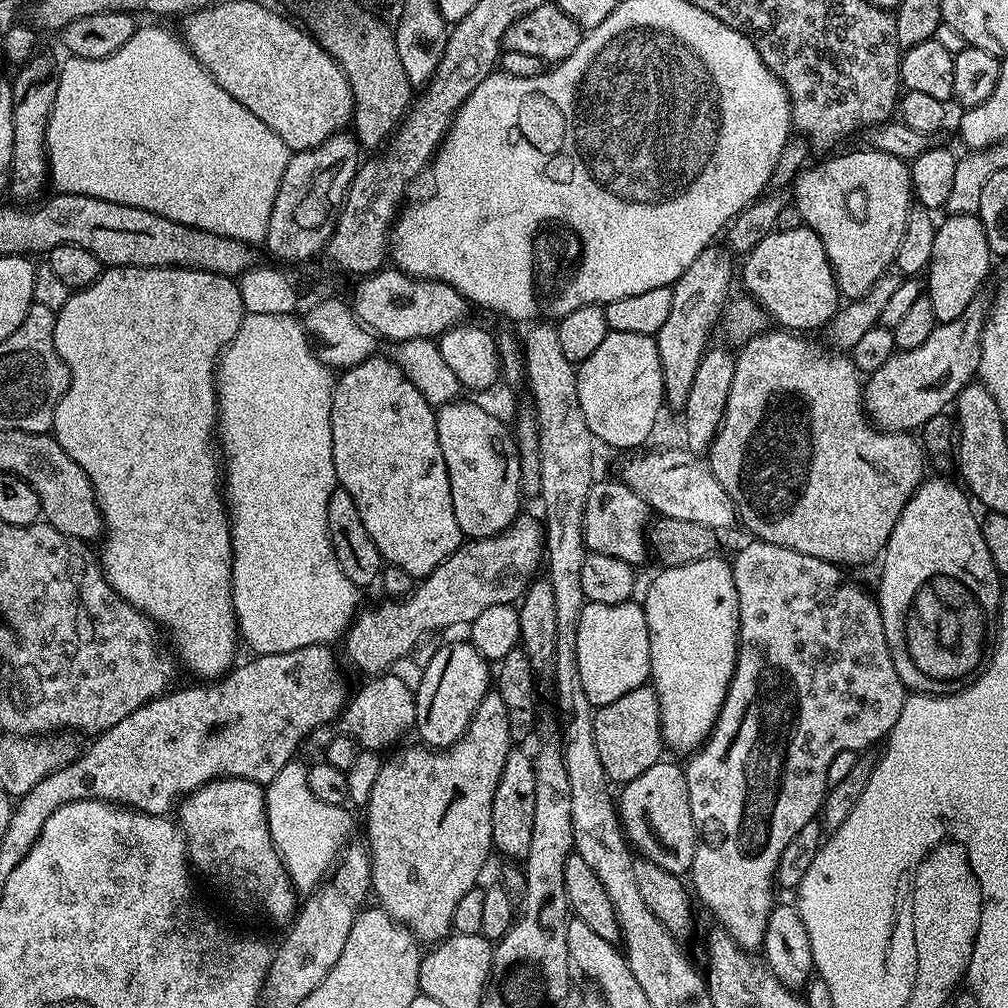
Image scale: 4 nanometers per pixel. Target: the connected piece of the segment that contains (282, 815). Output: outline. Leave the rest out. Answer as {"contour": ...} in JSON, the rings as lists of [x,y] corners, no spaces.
{"contour":[[[296,758],[282,766],[282,770],[278,770],[278,774],[266,785],[264,801],[270,838],[288,877],[292,879],[292,887],[300,894],[315,892],[325,883],[330,869],[349,843],[351,814],[347,812],[347,807],[314,798],[310,791],[308,768],[300,765]]]}

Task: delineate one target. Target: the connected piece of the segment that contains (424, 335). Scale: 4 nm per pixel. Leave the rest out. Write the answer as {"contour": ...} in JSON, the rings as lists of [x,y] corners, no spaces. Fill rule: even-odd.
{"contour":[[[381,270],[363,277],[350,299],[356,319],[381,341],[431,340],[439,338],[443,332],[449,332],[457,324],[465,323],[467,316],[464,315],[470,311],[470,305],[462,294],[458,294],[458,290],[443,284],[441,280],[418,280],[406,272],[388,271]]]}

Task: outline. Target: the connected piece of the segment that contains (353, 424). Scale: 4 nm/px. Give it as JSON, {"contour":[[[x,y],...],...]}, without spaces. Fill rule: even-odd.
{"contour":[[[373,354],[368,360],[356,364],[353,368],[347,369],[344,376],[335,381],[332,390],[332,453],[334,454],[334,470],[336,471],[336,483],[339,487],[354,498],[354,506],[358,506],[358,514],[362,517],[370,538],[374,538],[374,546],[378,546],[381,557],[391,567],[406,570],[413,578],[423,578],[430,575],[440,564],[446,562],[462,543],[462,533],[458,526],[458,518],[454,518],[454,502],[450,494],[450,478],[446,470],[446,458],[442,458],[442,446],[438,444],[438,430],[436,429],[436,412],[433,405],[422,398],[418,386],[406,378],[406,374],[401,370],[400,365],[387,355]]]}

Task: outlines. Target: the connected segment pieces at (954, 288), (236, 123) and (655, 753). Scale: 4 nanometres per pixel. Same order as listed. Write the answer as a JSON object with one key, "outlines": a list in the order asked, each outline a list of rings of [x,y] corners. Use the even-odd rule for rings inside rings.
{"outlines":[[[[979,215],[948,216],[937,223],[934,234],[934,250],[926,269],[926,295],[930,306],[934,306],[934,315],[941,324],[949,324],[959,318],[966,306],[981,295],[984,279],[992,268],[994,257],[986,242],[986,230]]],[[[140,26],[130,38],[130,42],[122,46],[122,50],[106,58],[91,60],[69,55],[67,59],[68,61],[61,63],[58,68],[58,94],[48,115],[46,130],[48,174],[51,187],[57,193],[82,194],[90,198],[102,198],[106,202],[118,202],[122,206],[138,206],[138,210],[150,210],[162,218],[170,218],[174,222],[198,230],[206,230],[210,234],[241,240],[249,246],[255,246],[259,240],[261,243],[267,237],[270,210],[274,210],[274,198],[278,194],[282,174],[286,174],[290,149],[282,142],[282,138],[278,138],[278,134],[274,134],[274,130],[270,130],[270,126],[266,126],[266,122],[254,118],[254,114],[250,114],[250,110],[246,110],[242,102],[230,98],[230,94],[226,94],[226,90],[218,86],[216,79],[203,68],[177,33],[175,36],[168,28]]],[[[645,686],[622,694],[622,698],[606,706],[596,708],[594,726],[594,746],[598,746],[598,758],[606,770],[609,781],[623,786],[638,778],[650,766],[660,763],[666,752],[664,735],[660,729],[660,710],[656,702],[656,689]]]]}

